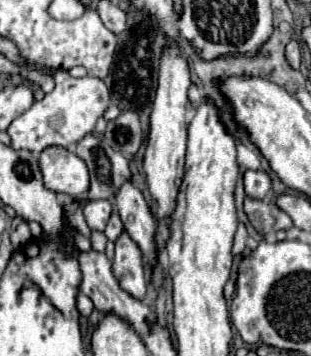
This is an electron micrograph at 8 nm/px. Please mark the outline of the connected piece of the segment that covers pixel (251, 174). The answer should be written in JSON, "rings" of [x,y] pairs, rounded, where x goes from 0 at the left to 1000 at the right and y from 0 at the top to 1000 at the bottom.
{"rings":[[[794,478],[781,489],[781,506],[788,506],[788,545],[801,556],[846,562],[846,556],[865,551],[865,539],[871,539],[871,500],[865,500],[859,483]]]}

